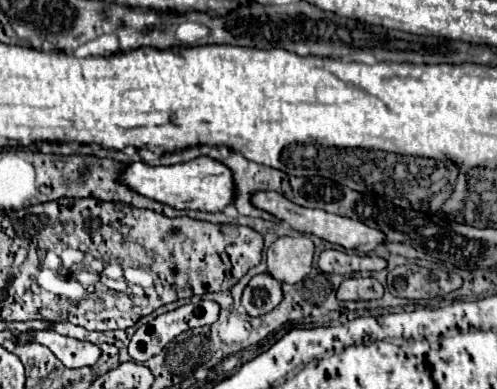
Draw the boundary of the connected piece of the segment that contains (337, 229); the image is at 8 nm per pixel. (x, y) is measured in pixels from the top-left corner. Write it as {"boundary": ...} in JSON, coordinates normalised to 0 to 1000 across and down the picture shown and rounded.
{"boundary":[[[539,488],[539,494],[511,494],[511,504],[503,509],[503,519],[507,519],[515,535],[523,535],[523,540],[547,550],[547,555],[555,555],[559,566],[567,566],[567,571],[575,571],[575,576],[584,576],[584,586],[592,586],[592,591],[600,591],[600,596],[608,596],[608,602],[632,602],[632,607],[640,607],[640,612],[648,612],[648,617],[656,617],[656,622],[684,627],[684,632],[696,638],[696,643],[744,648],[744,643],[753,643],[761,627],[773,622],[773,602],[769,602],[769,596],[761,596],[761,591],[753,591],[753,586],[740,586],[736,576],[728,576],[728,571],[720,571],[720,566],[704,566],[704,560],[692,560],[692,555],[660,550],[660,545],[636,540],[636,535],[608,535],[608,530],[584,519],[575,504],[567,504],[567,499],[559,499],[559,494],[543,494],[543,488]]]}

